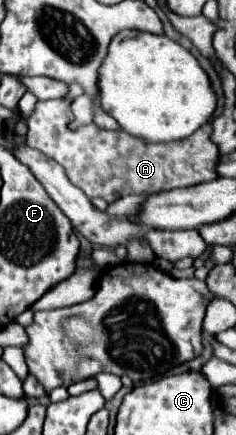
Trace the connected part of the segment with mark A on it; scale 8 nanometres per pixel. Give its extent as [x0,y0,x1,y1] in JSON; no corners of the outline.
[26,101,220,203]

